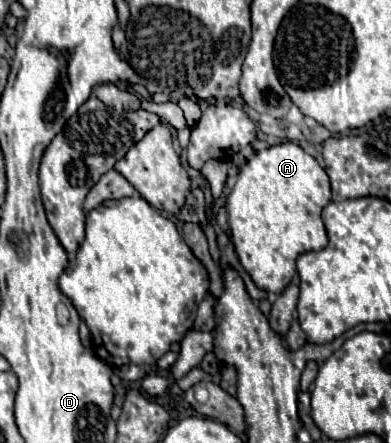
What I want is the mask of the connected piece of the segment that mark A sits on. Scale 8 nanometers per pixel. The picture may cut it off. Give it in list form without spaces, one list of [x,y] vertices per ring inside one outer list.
[[[282,142],[266,150],[256,152],[252,160],[240,170],[238,180],[228,194],[228,222],[232,230],[232,240],[240,264],[250,274],[254,284],[266,292],[280,294],[296,274],[296,258],[302,252],[322,250],[328,244],[326,228],[322,222],[322,208],[330,202],[330,180],[326,170],[298,144]]]

